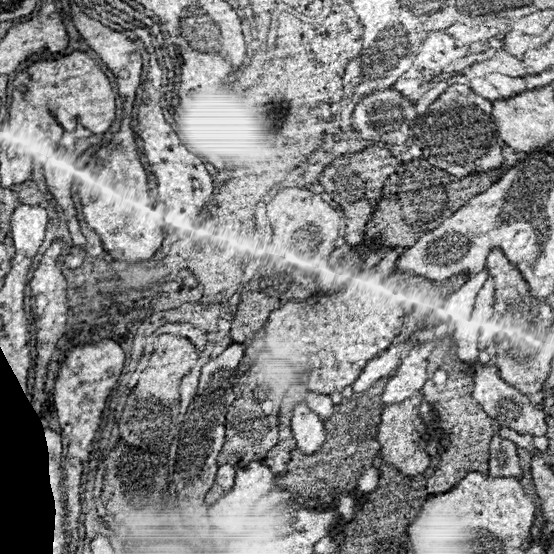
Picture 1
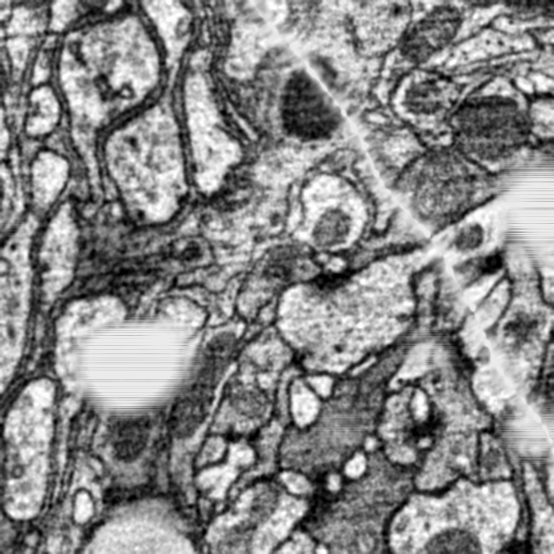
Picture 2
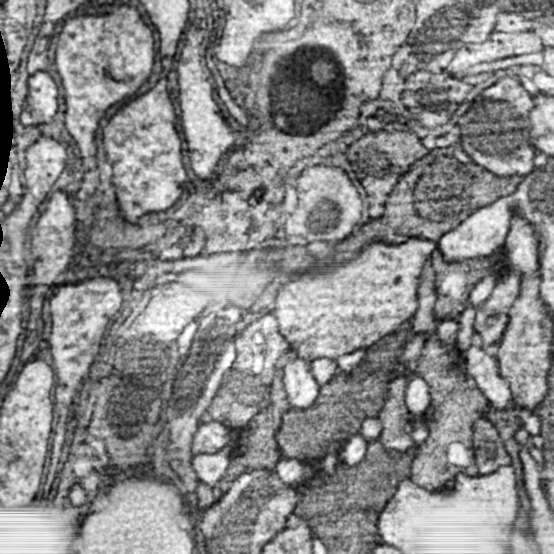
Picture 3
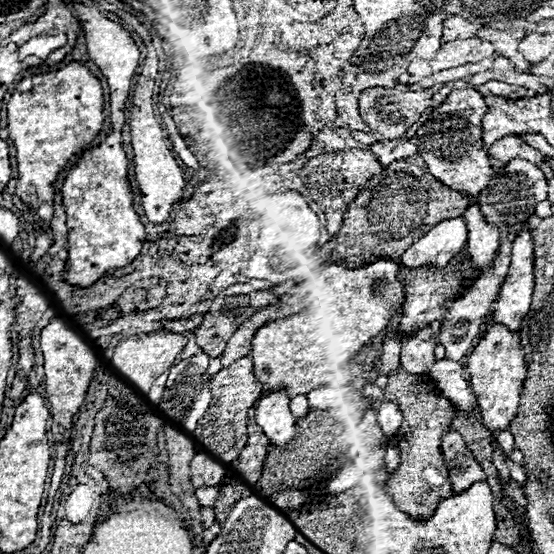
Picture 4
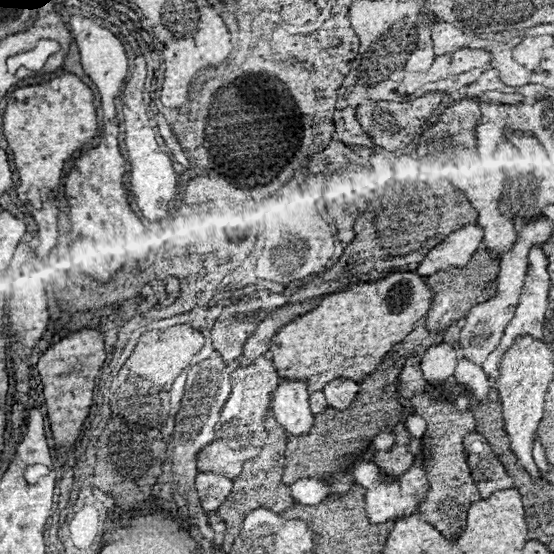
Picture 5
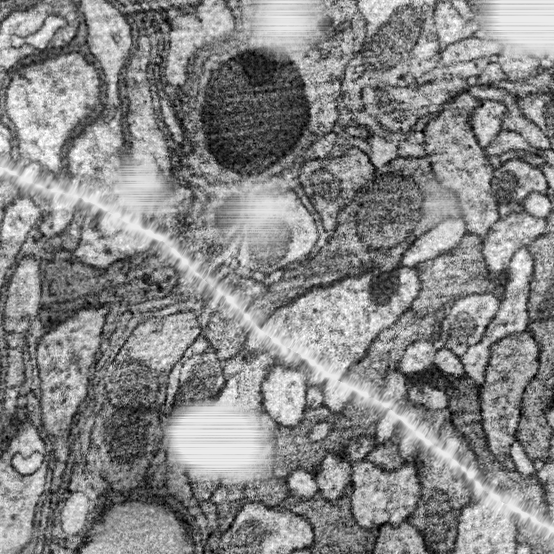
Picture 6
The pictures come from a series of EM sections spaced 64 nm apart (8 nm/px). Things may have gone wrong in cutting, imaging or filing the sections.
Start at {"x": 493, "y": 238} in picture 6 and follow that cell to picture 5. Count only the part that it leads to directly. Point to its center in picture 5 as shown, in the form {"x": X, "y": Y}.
{"x": 485, "y": 324}

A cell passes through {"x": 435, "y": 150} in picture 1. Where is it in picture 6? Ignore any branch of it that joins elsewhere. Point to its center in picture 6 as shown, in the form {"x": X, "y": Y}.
{"x": 458, "y": 161}

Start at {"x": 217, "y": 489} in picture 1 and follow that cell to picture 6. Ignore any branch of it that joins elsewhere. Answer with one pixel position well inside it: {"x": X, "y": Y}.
{"x": 204, "y": 480}

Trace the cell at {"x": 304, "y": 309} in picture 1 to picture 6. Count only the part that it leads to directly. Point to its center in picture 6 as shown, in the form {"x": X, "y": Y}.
{"x": 333, "y": 327}

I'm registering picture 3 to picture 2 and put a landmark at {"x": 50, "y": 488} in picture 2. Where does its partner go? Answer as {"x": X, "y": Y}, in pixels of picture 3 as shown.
{"x": 44, "y": 474}

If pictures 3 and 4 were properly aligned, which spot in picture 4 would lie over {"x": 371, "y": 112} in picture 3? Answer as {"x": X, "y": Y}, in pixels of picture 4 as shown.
{"x": 325, "y": 130}

